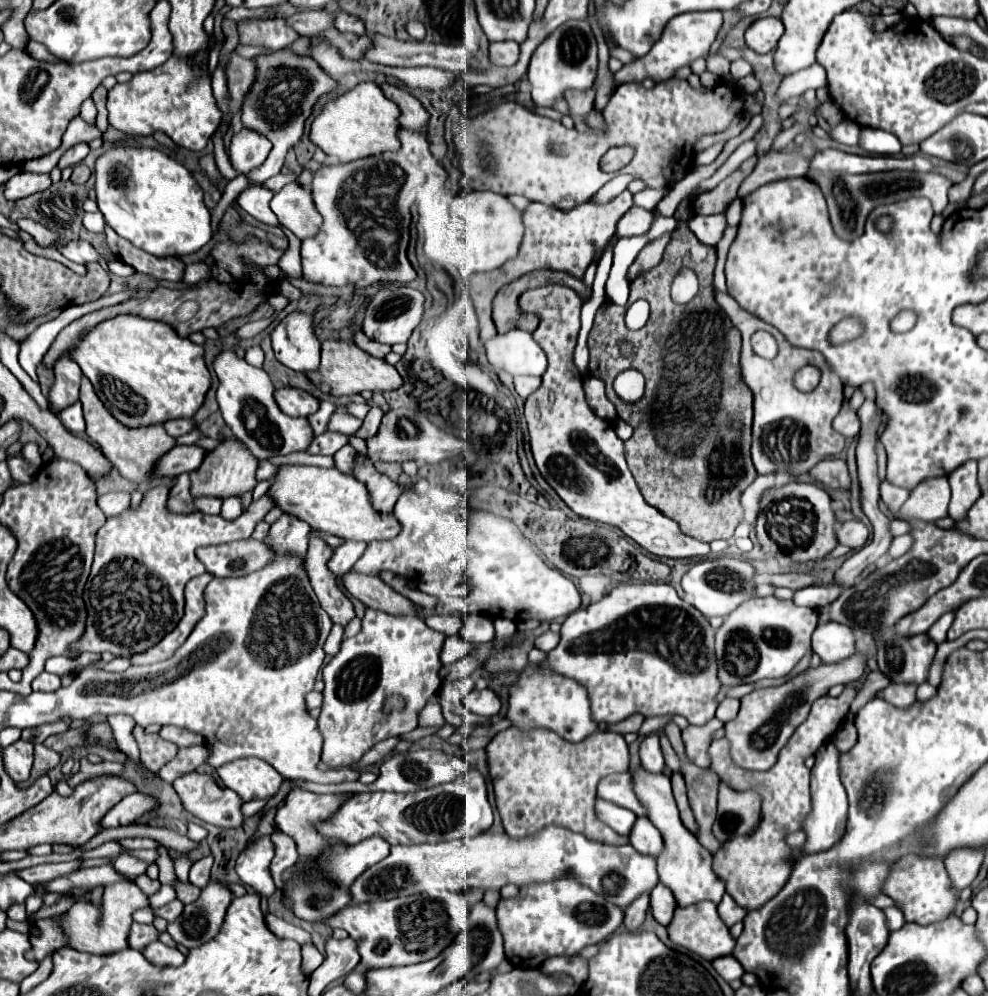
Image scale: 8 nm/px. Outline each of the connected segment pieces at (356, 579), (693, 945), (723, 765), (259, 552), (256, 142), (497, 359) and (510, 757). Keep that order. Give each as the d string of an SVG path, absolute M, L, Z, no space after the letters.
M347 571L341 577L345 589L359 599L367 607L375 607L387 613L401 613L401 615L417 615L415 607L409 599L395 593L389 585L385 585L377 575L365 575L357 571Z
M711 901L695 903L695 905L689 905L689 907L677 907L675 913L673 913L673 919L667 927L667 933L669 933L669 939L673 943L697 953L699 957L703 957L707 961L713 961L721 955L731 955L731 951L735 947L735 939L731 937L727 925L721 921L717 907Z
M845 685L843 693L839 697L823 695L817 699L811 707L811 713L805 723L801 723L793 737L789 739L789 745L781 749L777 763L769 771L749 771L743 767L737 767L729 753L727 753L727 739L715 739L709 747L711 755L711 767L713 771L727 781L731 787L735 785L755 785L763 797L763 817L761 825L755 827L753 833L747 837L733 837L725 841L717 853L713 853L713 871L721 881L725 881L727 893L735 899L737 905L745 909L757 909L771 897L775 897L781 891L781 885L785 885L791 869L791 849L785 845L785 835L791 831L801 829L801 821L811 809L811 795L809 795L809 769L805 767L805 759L813 755L823 743L827 743L833 733L841 727L845 715L849 713L849 705L855 699L857 689L853 685Z
M245 539L219 547L203 547L197 551L199 561L213 577L243 577L253 571L261 571L273 561L273 551L265 549L261 541Z
M243 127L237 135L233 135L231 141L229 149L231 165L239 173L249 173L267 159L269 151L271 151L271 141L265 135Z
M511 329L503 335L497 333L485 343L485 349L489 363L511 375L543 375L547 369L543 349L523 329Z
M511 727L511 729L497 733L489 741L485 751L487 751L489 775L491 775L493 789L495 789L495 805L501 815L505 833L509 837L525 837L525 835L531 835L531 833L543 829L547 823L555 823L555 825L567 827L571 831L583 833L589 839L607 843L607 845L629 843L627 837L617 835L613 829L609 829L605 823L601 823L595 817L597 783L611 773L629 769L629 751L627 751L627 743L625 743L623 735L609 733L609 731L597 731L597 733L589 735L587 739L583 739L581 743L569 743L553 731L533 729L529 733L523 733L523 731L517 731Z

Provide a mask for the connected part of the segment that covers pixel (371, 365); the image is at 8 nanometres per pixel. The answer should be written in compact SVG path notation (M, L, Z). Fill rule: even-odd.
M325 341L323 343L323 355L321 355L321 367L311 373L315 375L315 385L329 395L353 395L361 391L393 391L403 385L401 375L393 365L387 365L385 359L377 359L361 351L355 343L347 341Z

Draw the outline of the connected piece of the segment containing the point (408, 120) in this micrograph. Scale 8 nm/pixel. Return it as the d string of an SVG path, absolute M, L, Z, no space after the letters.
M383 83L381 91L385 93L387 99L391 99L401 109L401 115L397 117L397 121L399 121L401 127L405 127L405 129L417 129L417 131L427 131L429 115L423 109L423 105L409 91L399 89L399 87L391 85L391 83Z

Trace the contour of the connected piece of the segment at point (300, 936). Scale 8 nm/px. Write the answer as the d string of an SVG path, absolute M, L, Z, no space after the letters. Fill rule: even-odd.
M271 913L265 915L265 925L279 939L293 939L297 943L311 943L311 937L309 937L307 931L303 931L303 929L299 929L299 927L295 927L295 925L275 917L275 915L271 915Z

